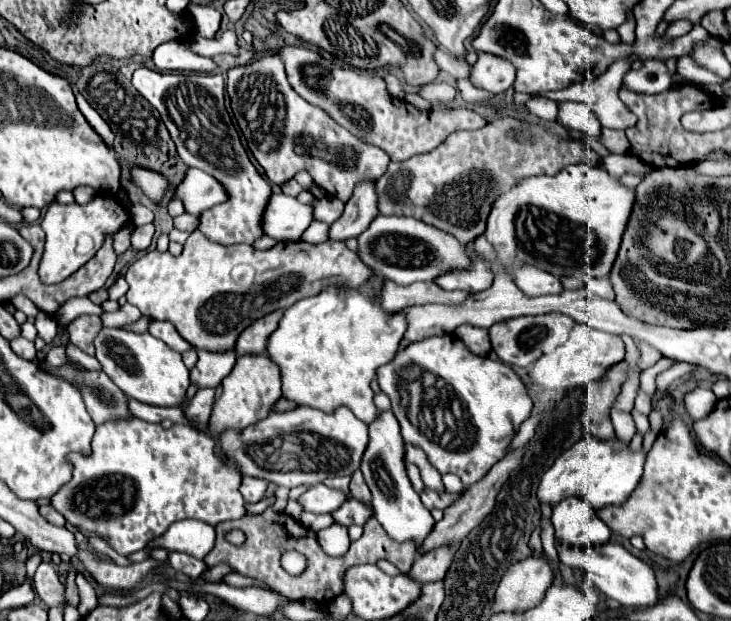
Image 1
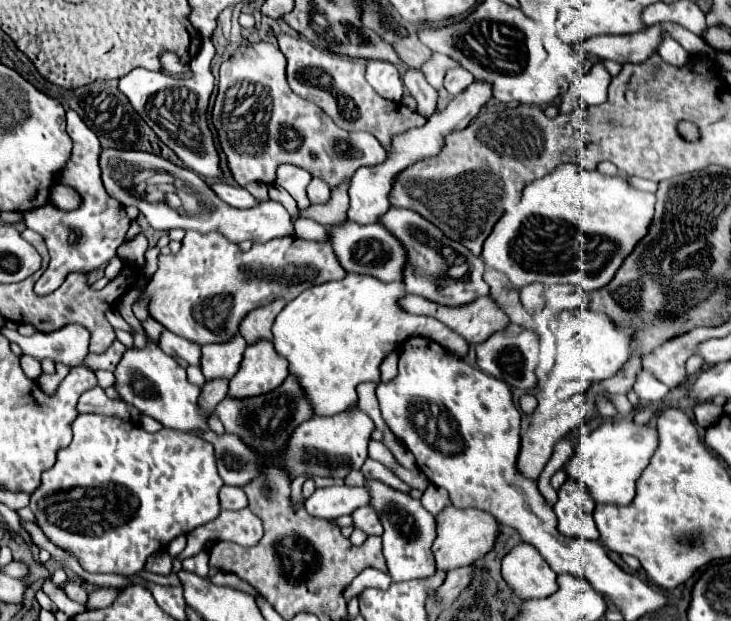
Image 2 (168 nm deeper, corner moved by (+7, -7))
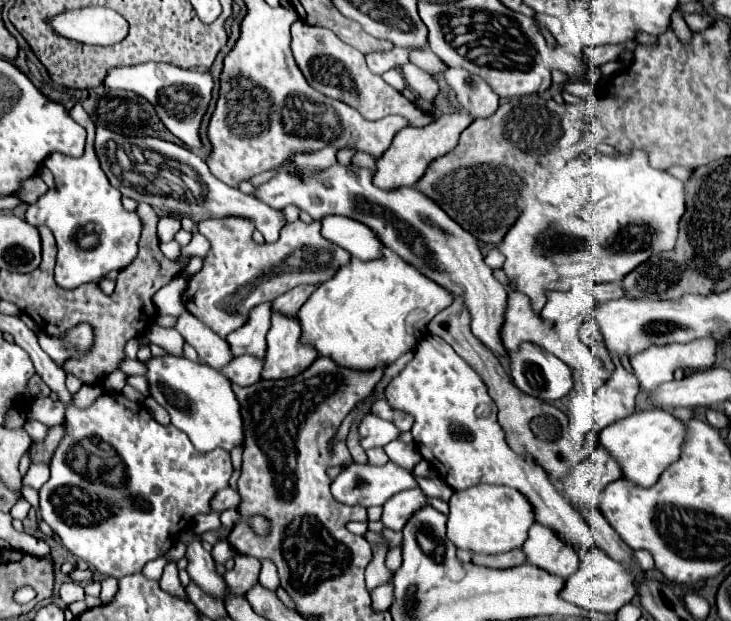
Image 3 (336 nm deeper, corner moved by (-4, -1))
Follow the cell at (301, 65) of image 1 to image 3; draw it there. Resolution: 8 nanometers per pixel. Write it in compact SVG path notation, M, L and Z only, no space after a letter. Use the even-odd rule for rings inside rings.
M297 20L291 26L291 52L293 58L307 78L307 82L323 92L325 96L333 96L343 100L345 104L351 104L355 110L359 110L367 120L379 120L389 114L407 116L413 126L425 126L431 122L427 114L421 114L413 102L409 102L401 92L397 92L393 86L389 86L381 76L373 74L365 64L365 54L361 54L357 48L345 44L339 40L331 30L309 26L303 20Z

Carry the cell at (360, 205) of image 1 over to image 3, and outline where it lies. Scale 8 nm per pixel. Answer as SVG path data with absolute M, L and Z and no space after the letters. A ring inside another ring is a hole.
M463 110L453 112L453 114L445 114L437 120L433 120L431 124L423 126L423 128L415 128L409 126L407 130L399 132L399 136L395 136L393 144L389 146L389 150L377 160L377 172L375 172L375 184L379 184L379 188L401 188L403 184L407 186L415 186L417 180L425 174L427 166L451 152L461 136L461 132L471 124L473 120L467 120L467 116L463 116Z

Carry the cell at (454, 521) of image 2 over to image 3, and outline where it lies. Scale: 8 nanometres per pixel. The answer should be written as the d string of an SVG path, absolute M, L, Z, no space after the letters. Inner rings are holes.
M479 484L463 492L455 492L449 500L451 512L447 522L447 538L463 550L473 554L499 554L521 548L527 540L527 532L535 522L535 510L531 502L509 486Z

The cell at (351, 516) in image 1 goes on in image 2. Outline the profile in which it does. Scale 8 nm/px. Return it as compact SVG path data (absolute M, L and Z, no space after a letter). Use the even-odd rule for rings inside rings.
M362 506L362 508L354 510L352 520L354 520L354 528L360 528L364 534L376 534L376 536L382 534L380 520L370 506Z

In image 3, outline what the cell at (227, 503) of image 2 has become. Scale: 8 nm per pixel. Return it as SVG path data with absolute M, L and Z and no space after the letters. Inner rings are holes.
M223 488L215 494L215 498L211 500L211 510L215 512L223 512L223 510L229 510L229 508L237 508L239 506L239 492L231 490L231 488Z

